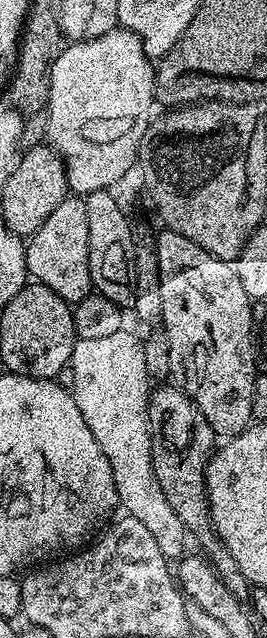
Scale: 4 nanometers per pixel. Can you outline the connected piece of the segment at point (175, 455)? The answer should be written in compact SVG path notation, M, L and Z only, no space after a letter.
M163 382L150 389L147 398L147 425L151 431L153 474L157 474L157 482L169 501L169 506L173 506L173 514L181 518L188 533L195 535L196 532L199 535L206 559L215 568L221 582L229 586L229 594L246 601L249 585L245 574L241 574L233 554L229 554L211 526L211 507L207 501L207 464L217 448L216 432L209 426L205 414L201 414L197 402L193 402L193 398L189 398L189 394L185 394L174 382Z

